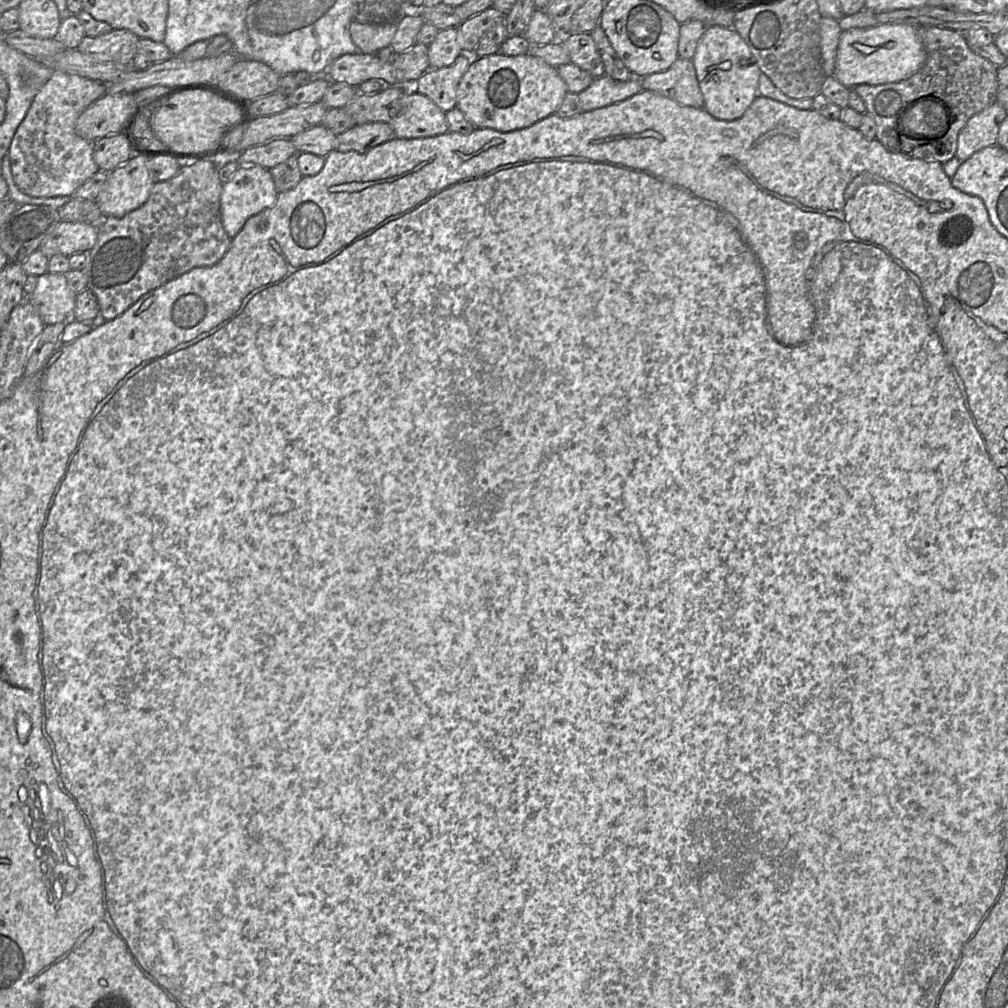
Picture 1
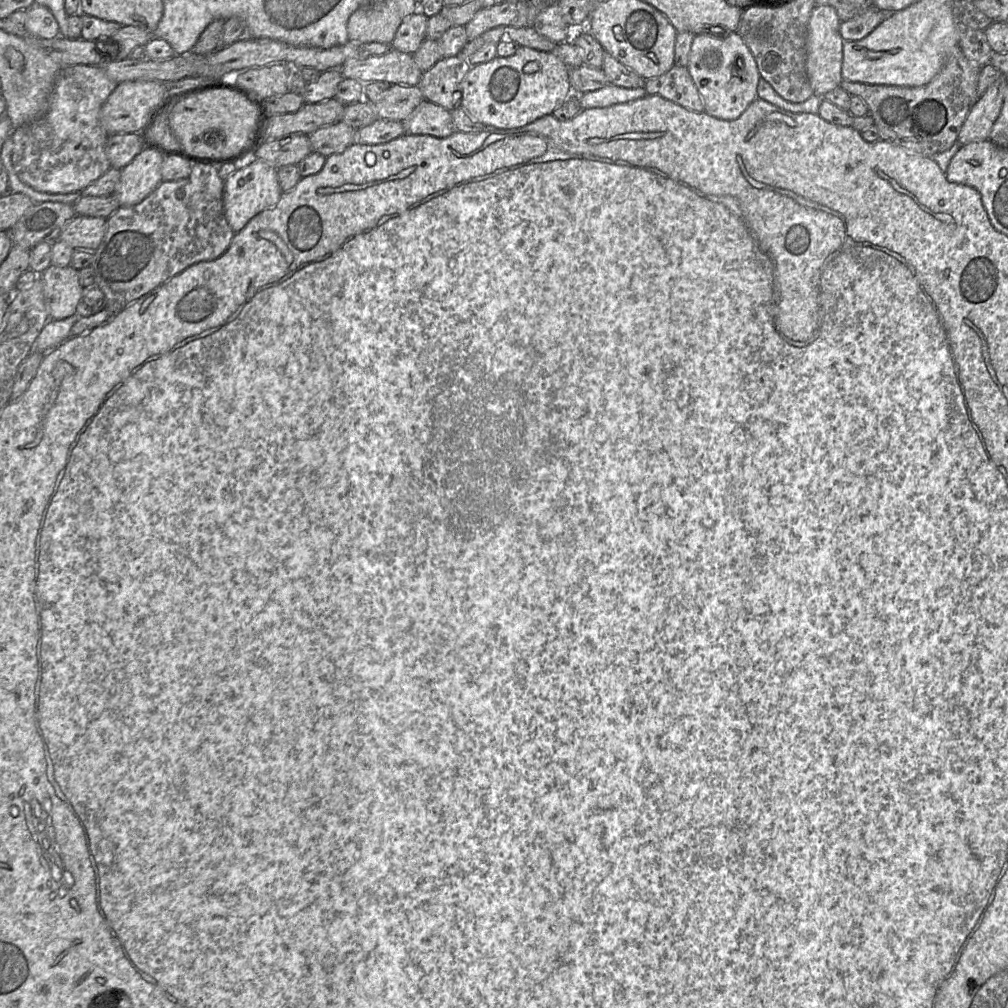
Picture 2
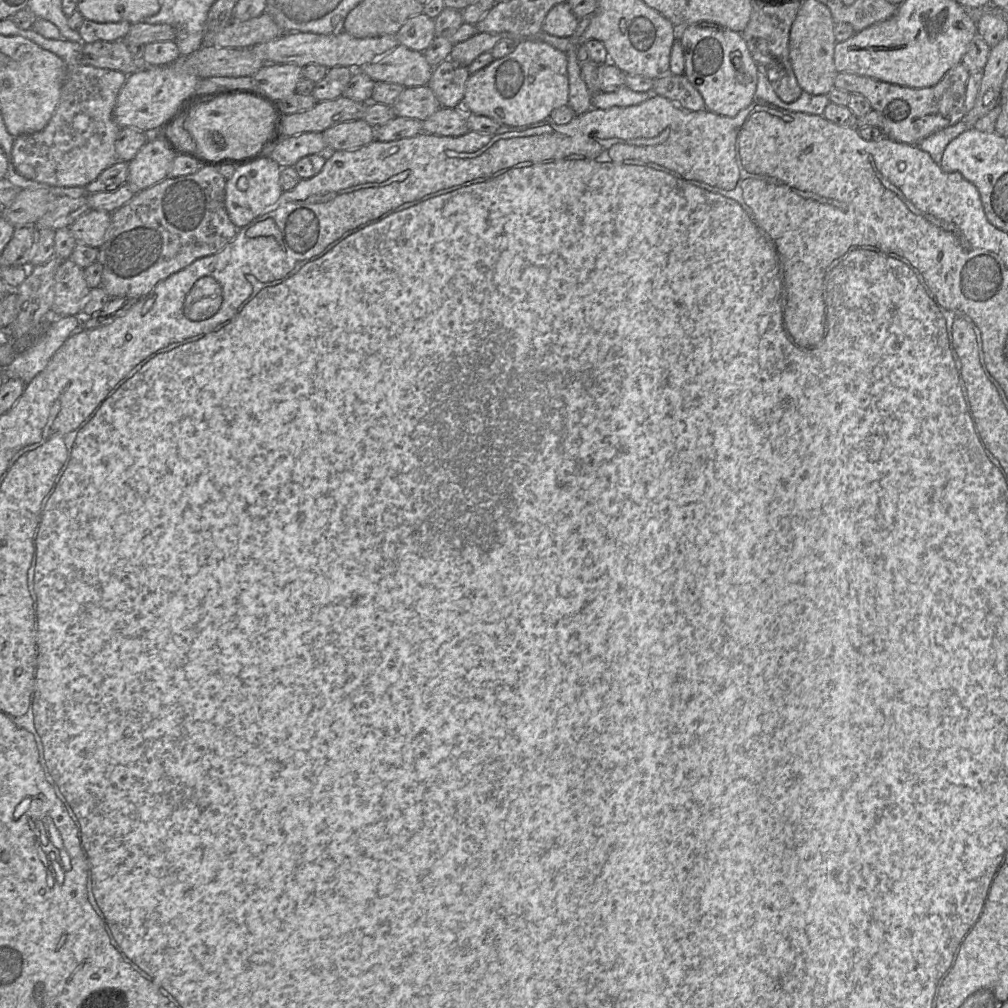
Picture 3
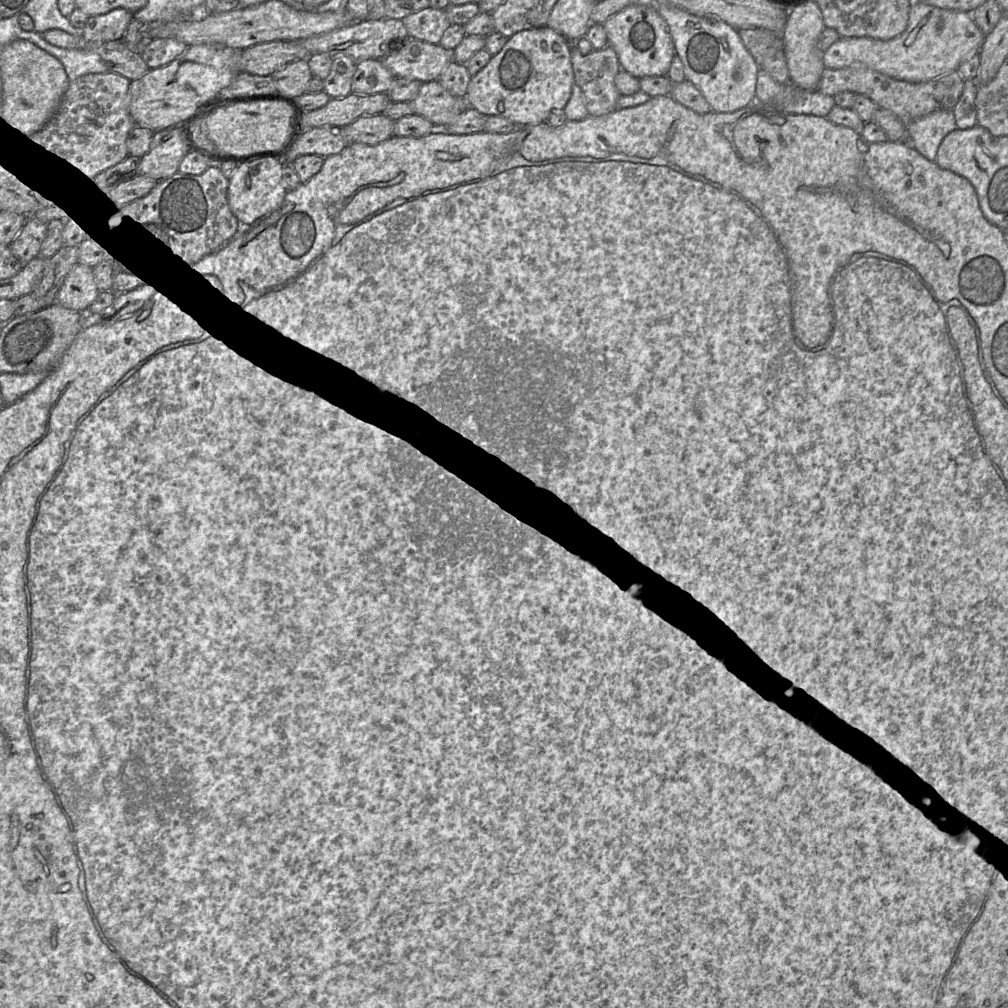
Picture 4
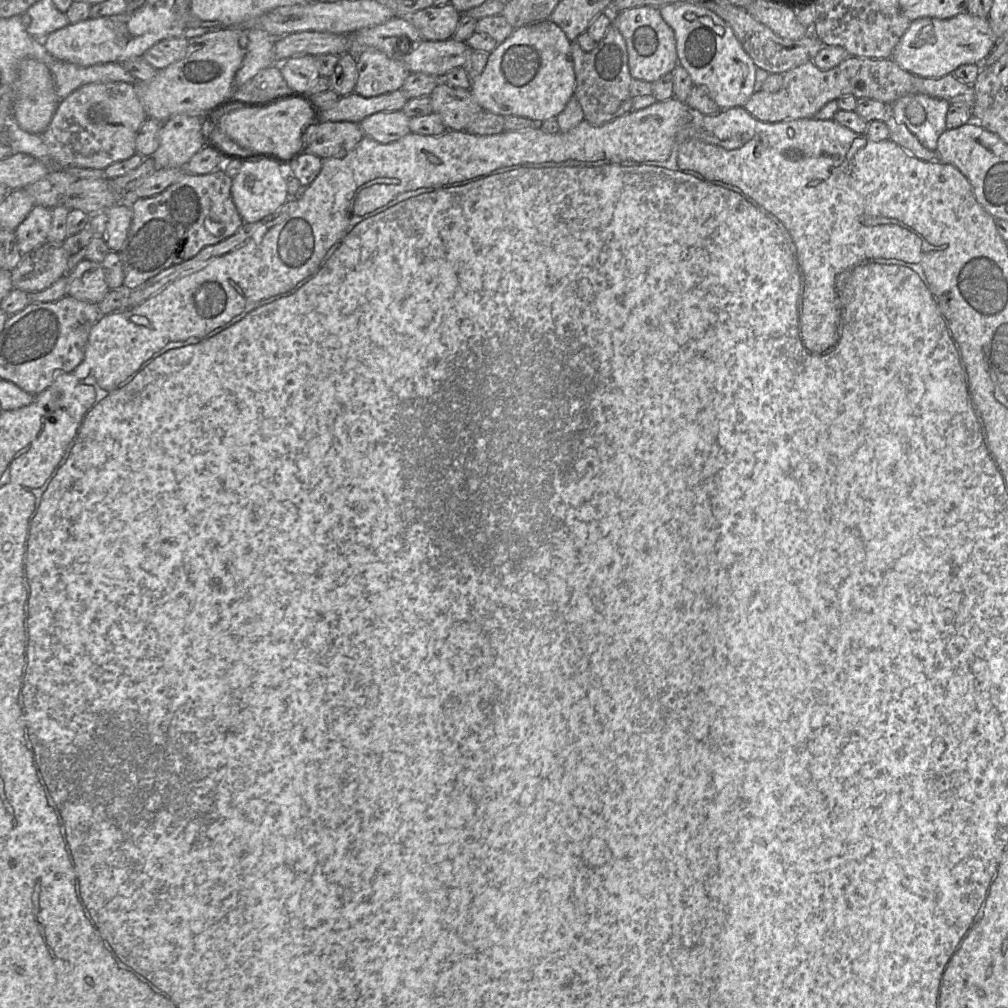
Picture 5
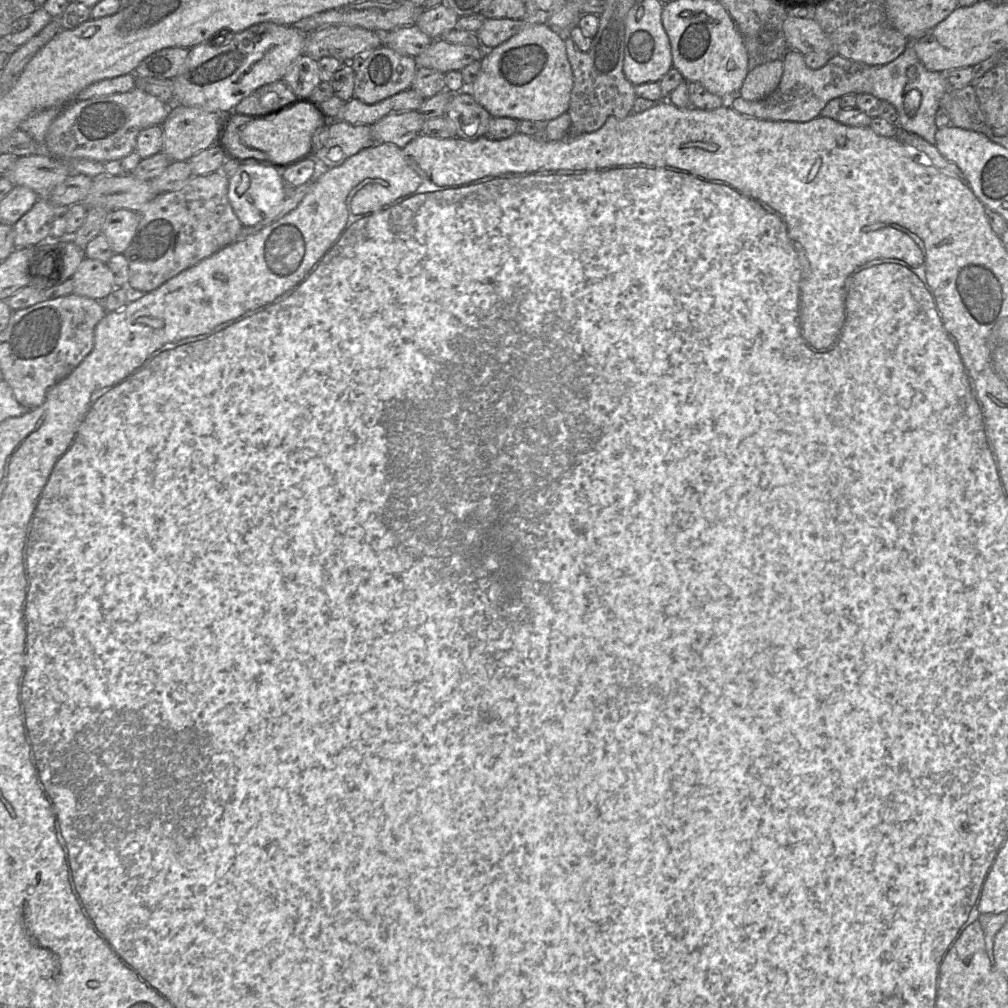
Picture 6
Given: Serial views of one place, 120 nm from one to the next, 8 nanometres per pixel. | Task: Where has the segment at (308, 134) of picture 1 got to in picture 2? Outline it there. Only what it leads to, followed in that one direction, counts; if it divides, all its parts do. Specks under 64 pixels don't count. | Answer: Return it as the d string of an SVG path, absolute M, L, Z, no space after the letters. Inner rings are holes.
M343 120L326 127L319 128L309 135L312 150L325 157L342 153L357 142L359 129L345 123Z

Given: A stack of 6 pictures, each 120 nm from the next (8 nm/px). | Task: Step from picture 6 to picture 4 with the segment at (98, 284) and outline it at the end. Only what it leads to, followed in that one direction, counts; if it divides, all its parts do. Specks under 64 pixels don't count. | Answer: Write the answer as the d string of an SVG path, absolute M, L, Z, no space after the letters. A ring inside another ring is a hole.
M76 263L65 277L57 293L56 303L68 309L88 313L88 308L99 292L93 267Z

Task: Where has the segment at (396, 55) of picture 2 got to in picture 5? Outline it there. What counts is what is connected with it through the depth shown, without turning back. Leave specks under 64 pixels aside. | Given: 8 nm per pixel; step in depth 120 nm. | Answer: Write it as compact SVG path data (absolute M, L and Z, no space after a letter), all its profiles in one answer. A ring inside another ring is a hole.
M453 38L443 41L421 40L407 54L398 53L401 60L411 73L424 73L438 79L453 68L463 67L473 50L466 42Z

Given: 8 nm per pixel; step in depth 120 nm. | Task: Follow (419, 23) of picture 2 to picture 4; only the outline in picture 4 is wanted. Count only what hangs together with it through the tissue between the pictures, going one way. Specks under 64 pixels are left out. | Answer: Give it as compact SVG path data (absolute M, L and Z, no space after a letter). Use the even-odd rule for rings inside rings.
M428 7L402 19L408 36L438 44L444 32L451 25L445 10Z

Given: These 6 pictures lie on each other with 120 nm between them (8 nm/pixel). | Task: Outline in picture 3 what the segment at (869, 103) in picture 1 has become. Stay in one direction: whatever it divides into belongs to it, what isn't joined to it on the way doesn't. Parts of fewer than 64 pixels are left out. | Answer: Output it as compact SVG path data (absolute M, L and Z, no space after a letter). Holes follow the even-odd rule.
M960 62L949 69L934 86L912 88L873 79L848 72L837 73L834 88L850 94L861 94L873 110L883 118L882 132L885 137L901 143L918 145L929 135L961 121L966 114L965 92L969 71Z

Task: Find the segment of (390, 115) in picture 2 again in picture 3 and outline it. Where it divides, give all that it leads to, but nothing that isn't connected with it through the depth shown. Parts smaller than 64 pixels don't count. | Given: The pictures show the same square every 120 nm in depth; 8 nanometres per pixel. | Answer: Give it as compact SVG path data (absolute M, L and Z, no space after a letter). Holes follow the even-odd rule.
M428 85L404 88L392 105L397 117L424 121L433 115L440 103Z

